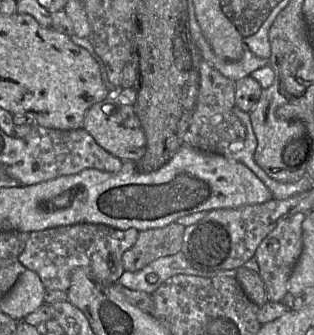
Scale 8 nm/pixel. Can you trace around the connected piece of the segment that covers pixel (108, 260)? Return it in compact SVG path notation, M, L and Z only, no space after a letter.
M77 223L30 232L18 260L36 272L46 289L67 291L70 276L77 267L86 267L100 283L115 284L124 273L123 253L137 241L135 228L119 230L98 223Z

